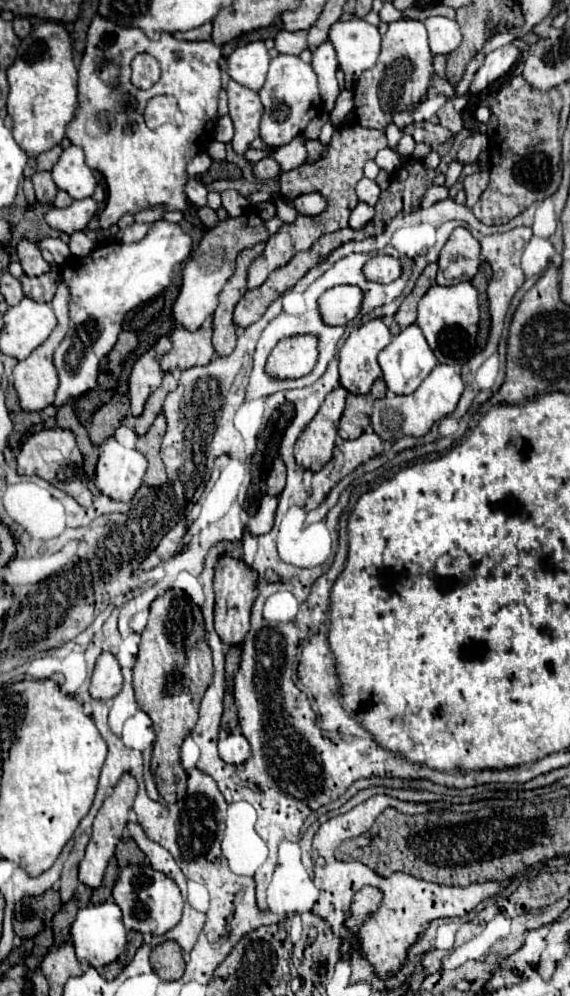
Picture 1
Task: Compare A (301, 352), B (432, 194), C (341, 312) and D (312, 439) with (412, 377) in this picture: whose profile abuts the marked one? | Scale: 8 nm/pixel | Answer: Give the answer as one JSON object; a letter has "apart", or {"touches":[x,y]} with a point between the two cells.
{"A":"apart","B":"apart","C":"apart","D":"apart"}

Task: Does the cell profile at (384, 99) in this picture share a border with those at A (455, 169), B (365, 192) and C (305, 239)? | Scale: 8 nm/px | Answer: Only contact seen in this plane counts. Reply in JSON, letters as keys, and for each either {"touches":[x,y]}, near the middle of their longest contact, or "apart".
{"A":"apart","B":"apart","C":{"touches":[367,127]}}

